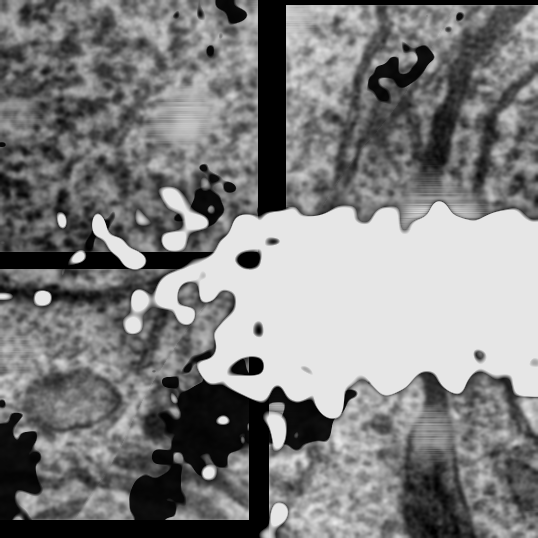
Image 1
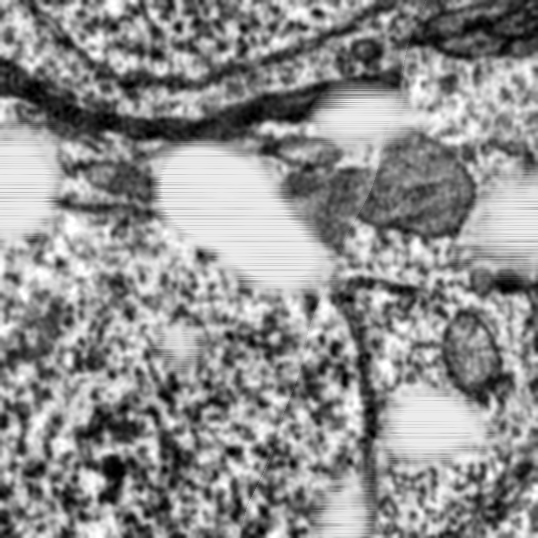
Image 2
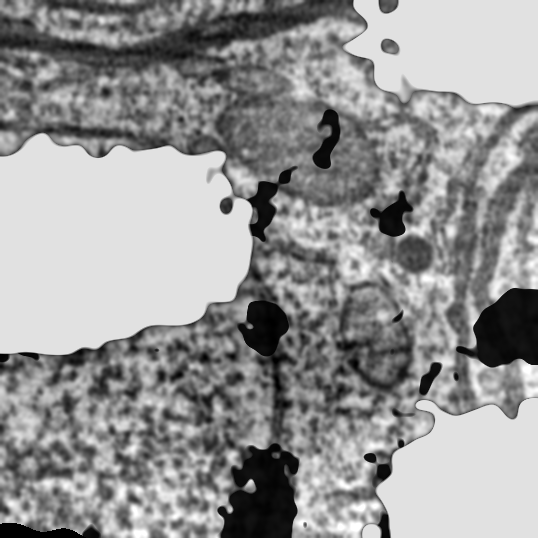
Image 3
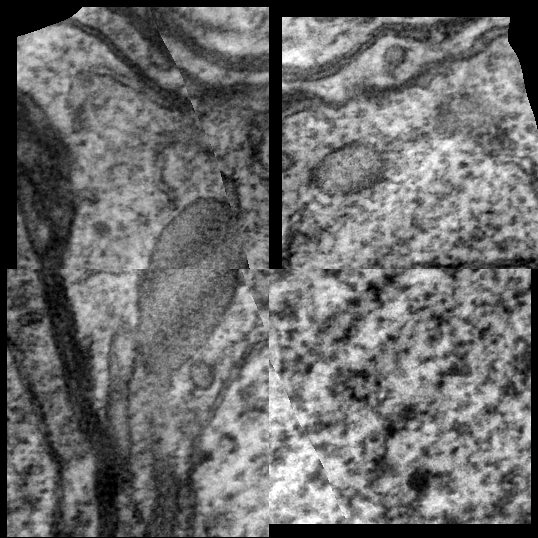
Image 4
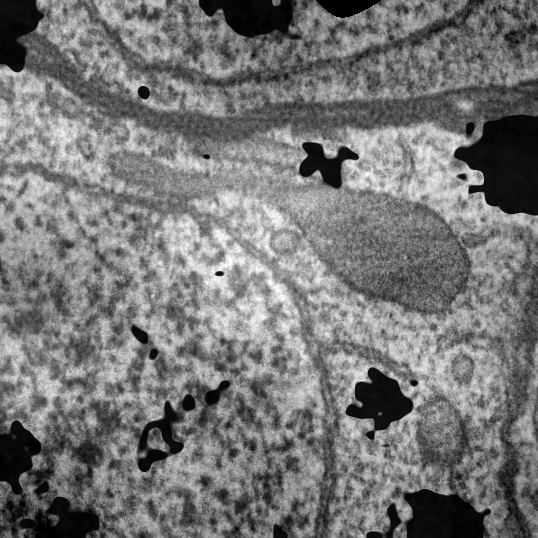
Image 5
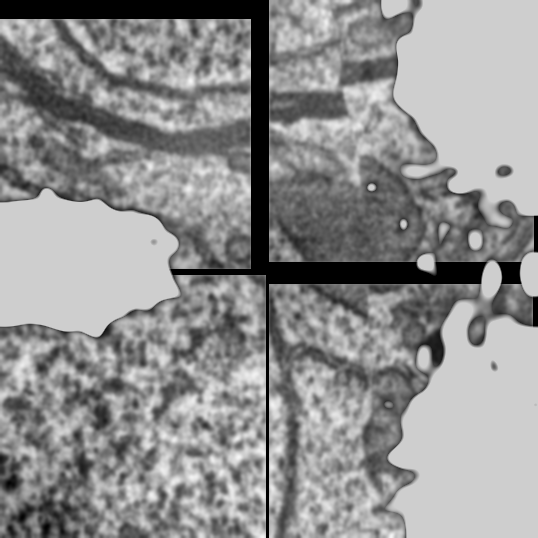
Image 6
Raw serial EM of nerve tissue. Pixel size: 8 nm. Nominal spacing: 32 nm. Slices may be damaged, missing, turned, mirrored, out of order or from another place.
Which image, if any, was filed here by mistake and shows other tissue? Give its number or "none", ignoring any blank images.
none

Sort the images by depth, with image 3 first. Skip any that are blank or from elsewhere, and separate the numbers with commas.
3, 6, 1, 2, 4, 5

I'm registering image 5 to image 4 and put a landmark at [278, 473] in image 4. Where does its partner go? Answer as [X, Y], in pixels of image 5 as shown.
[158, 308]

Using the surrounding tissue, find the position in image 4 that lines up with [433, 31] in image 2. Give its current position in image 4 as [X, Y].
[48, 247]

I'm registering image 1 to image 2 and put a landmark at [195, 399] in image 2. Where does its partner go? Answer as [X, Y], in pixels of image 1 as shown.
[122, 141]

